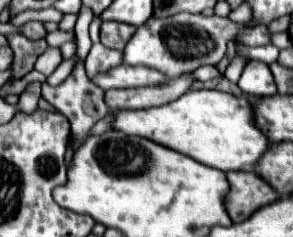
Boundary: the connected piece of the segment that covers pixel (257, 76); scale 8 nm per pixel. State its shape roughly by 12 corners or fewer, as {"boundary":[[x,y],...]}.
{"boundary":[[262,61],[244,67],[238,87],[252,97],[276,93],[272,71]]}

